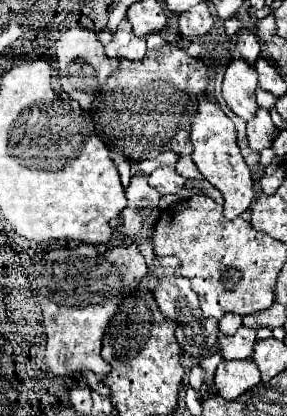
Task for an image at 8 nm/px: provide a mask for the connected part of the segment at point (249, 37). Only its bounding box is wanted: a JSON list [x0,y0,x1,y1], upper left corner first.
[235,31,259,65]

